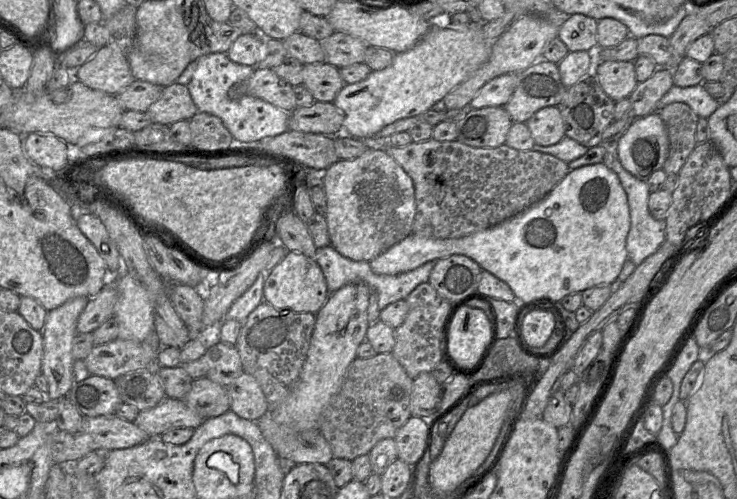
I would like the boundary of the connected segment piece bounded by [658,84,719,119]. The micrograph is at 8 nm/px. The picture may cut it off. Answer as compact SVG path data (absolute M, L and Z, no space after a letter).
M703 84L690 87L672 86L661 98L658 110L675 102L687 104L699 117L707 119L719 107L718 101L706 91Z

